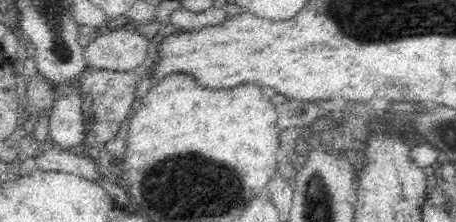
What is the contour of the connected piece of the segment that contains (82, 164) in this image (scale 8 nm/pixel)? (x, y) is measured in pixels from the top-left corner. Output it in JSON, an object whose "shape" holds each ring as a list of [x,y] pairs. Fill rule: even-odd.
{"shape":[[[55,145],[38,155],[36,166],[45,171],[69,173],[93,183],[95,183],[95,176],[103,176],[96,162],[82,156],[78,150],[64,150]]]}

